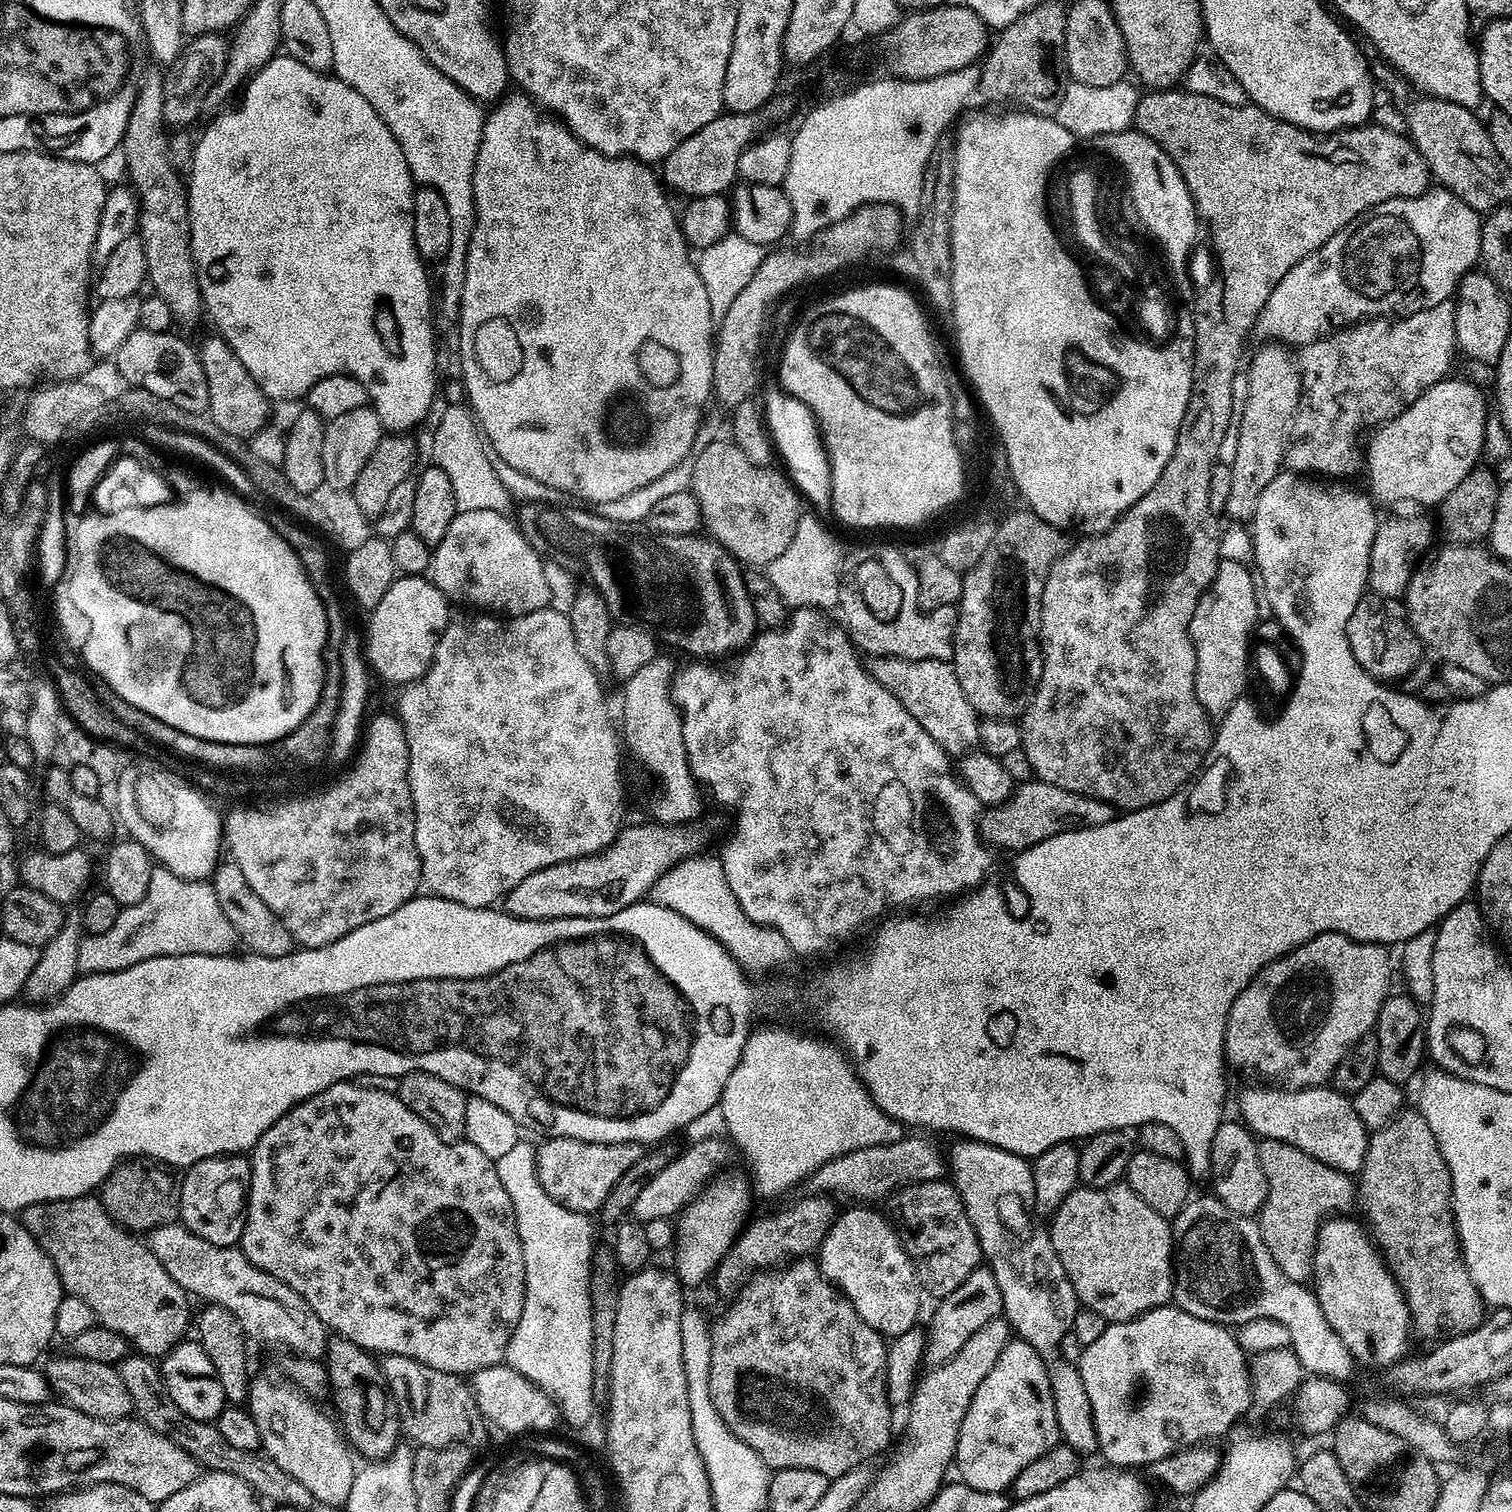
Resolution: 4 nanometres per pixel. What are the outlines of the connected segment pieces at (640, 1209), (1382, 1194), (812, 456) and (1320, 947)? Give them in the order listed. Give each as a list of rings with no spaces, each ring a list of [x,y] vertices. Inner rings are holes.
[[[723,1139],[697,1140],[689,1143],[664,1170],[650,1177],[636,1188],[637,1198],[630,1209],[633,1221],[672,1220],[680,1211],[691,1204],[706,1185],[717,1175],[716,1172],[728,1160],[729,1145]]]
[[[1401,1110],[1386,1127],[1379,1128],[1377,1132],[1369,1135],[1366,1158],[1358,1173],[1358,1208],[1364,1211],[1365,1217],[1363,1216],[1363,1219],[1370,1229],[1371,1239],[1378,1245],[1388,1267],[1392,1269],[1393,1276],[1396,1277],[1396,1280],[1400,1283],[1400,1288],[1404,1291],[1408,1310],[1412,1313],[1413,1329],[1417,1333],[1421,1332],[1424,1336],[1432,1336],[1435,1332],[1461,1336],[1462,1333],[1474,1330],[1478,1325],[1485,1323],[1484,1311],[1486,1311],[1486,1305],[1483,1298],[1480,1297],[1478,1286],[1474,1286],[1474,1278],[1470,1278],[1470,1274],[1466,1270],[1464,1255],[1460,1252],[1460,1235],[1456,1232],[1456,1219],[1452,1213],[1452,1178],[1446,1158],[1442,1158],[1442,1150],[1438,1150],[1438,1142],[1434,1138],[1434,1134],[1430,1134],[1430,1126],[1426,1126],[1426,1118],[1422,1118],[1419,1110],[1408,1111]]]
[[[781,387],[768,388],[762,399],[762,411],[772,436],[775,451],[784,458],[787,466],[786,474],[797,488],[797,491],[820,510],[827,511],[831,507],[832,476],[828,451],[820,435],[819,424],[812,411],[789,395]]]
[[[1327,932],[1318,934],[1310,938],[1302,946],[1298,946],[1293,952],[1287,952],[1284,956],[1279,956],[1273,964],[1267,964],[1256,977],[1249,982],[1246,990],[1234,998],[1234,1002],[1228,1011],[1228,1021],[1226,1022],[1226,1034],[1224,1035],[1224,1055],[1227,1063],[1232,1064],[1240,1072],[1249,1072],[1264,1082],[1271,1082],[1276,1086],[1283,1086],[1289,1090],[1294,1088],[1319,1088],[1327,1085],[1332,1079],[1332,1071],[1342,1062],[1342,1058],[1350,1049],[1375,1029],[1376,1019],[1382,1010],[1384,1000],[1390,994],[1388,988],[1392,984],[1392,960],[1388,957],[1389,949],[1382,944],[1371,944],[1355,940],[1349,936],[1344,936],[1340,932]]]

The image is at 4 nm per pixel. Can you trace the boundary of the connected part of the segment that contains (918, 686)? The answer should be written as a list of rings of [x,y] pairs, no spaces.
[[[868,656],[866,660],[868,673],[876,679],[938,742],[938,746],[948,753],[949,757],[959,758],[975,749],[980,742],[981,717],[970,706],[970,698],[966,698],[966,690],[962,690],[962,682],[958,682],[958,674],[952,669],[948,660],[907,660],[897,656]]]

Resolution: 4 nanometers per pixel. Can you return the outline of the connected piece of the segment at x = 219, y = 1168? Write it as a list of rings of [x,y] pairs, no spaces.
[[[225,1154],[211,1156],[202,1162],[194,1162],[183,1173],[180,1185],[179,1219],[198,1238],[206,1238],[206,1242],[214,1242],[214,1246],[227,1248],[239,1245],[240,1235],[244,1229],[244,1215],[248,1202],[248,1187],[252,1181],[252,1166],[249,1157],[244,1154]]]

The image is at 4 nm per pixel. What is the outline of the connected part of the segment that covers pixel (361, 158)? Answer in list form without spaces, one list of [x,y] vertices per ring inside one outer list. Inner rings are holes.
[[[277,54],[277,55],[275,55],[275,56],[273,56],[273,58],[272,58],[272,60],[270,60],[270,61],[268,61],[268,62],[266,62],[266,64],[265,64],[265,66],[264,66],[264,68],[260,68],[260,69],[258,69],[258,70],[257,70],[257,71],[256,71],[256,72],[255,72],[255,73],[253,73],[253,75],[252,75],[252,76],[251,76],[251,77],[250,77],[250,79],[249,79],[249,80],[248,80],[248,82],[247,82],[247,83],[246,83],[246,84],[244,84],[244,86],[243,86],[243,88],[242,88],[242,95],[243,95],[243,94],[244,94],[244,97],[242,97],[242,98],[241,98],[241,100],[240,100],[240,105],[238,105],[238,106],[237,106],[237,108],[232,108],[232,109],[230,109],[230,110],[229,110],[229,112],[226,112],[226,111],[227,111],[227,110],[224,110],[224,111],[221,111],[221,112],[220,112],[220,113],[219,113],[219,114],[216,114],[216,115],[220,115],[220,114],[221,114],[221,116],[216,116],[216,117],[214,117],[214,118],[213,118],[213,120],[212,120],[212,121],[210,121],[210,122],[209,122],[209,124],[208,124],[208,129],[206,129],[206,130],[205,130],[205,132],[204,132],[204,133],[202,133],[202,134],[201,134],[201,136],[198,136],[198,139],[197,139],[197,140],[196,140],[196,141],[195,141],[195,144],[194,144],[194,147],[193,147],[193,150],[192,150],[192,162],[191,162],[191,165],[190,165],[190,171],[189,171],[189,172],[188,172],[188,173],[187,173],[187,175],[188,175],[188,174],[189,174],[189,176],[186,176],[186,187],[187,187],[187,189],[188,189],[188,217],[189,217],[189,218],[190,218],[190,246],[191,246],[191,247],[192,247],[192,257],[193,257],[193,258],[194,258],[194,266],[195,266],[195,267],[196,267],[196,277],[197,277],[197,278],[198,278],[198,286],[199,286],[199,287],[200,287],[200,293],[201,293],[201,294],[202,294],[202,298],[203,298],[203,299],[204,299],[204,311],[205,311],[205,313],[206,313],[206,316],[207,316],[207,319],[208,319],[208,320],[209,320],[209,321],[210,321],[210,320],[211,320],[211,319],[212,319],[212,324],[213,324],[213,326],[214,326],[214,327],[216,327],[216,328],[213,328],[213,329],[215,329],[215,331],[216,331],[216,332],[217,332],[217,333],[218,333],[218,334],[219,334],[219,336],[221,336],[221,337],[222,337],[222,338],[223,338],[223,340],[225,340],[225,342],[227,342],[227,343],[228,343],[228,345],[229,345],[229,346],[230,346],[230,350],[234,350],[234,354],[238,354],[238,362],[242,362],[242,366],[246,366],[246,370],[250,370],[250,378],[254,378],[254,382],[258,382],[258,386],[259,386],[259,387],[260,387],[260,389],[262,389],[262,390],[263,390],[263,391],[264,391],[264,392],[265,392],[265,394],[266,394],[266,395],[268,395],[268,398],[269,398],[269,401],[272,401],[272,402],[276,402],[276,400],[296,400],[296,399],[298,399],[298,398],[299,398],[299,396],[300,396],[300,399],[301,399],[301,398],[304,398],[304,397],[307,397],[307,394],[308,394],[308,392],[309,392],[309,391],[310,391],[310,390],[311,390],[311,388],[312,388],[312,387],[313,387],[313,386],[314,386],[314,382],[318,382],[318,381],[319,381],[319,380],[321,380],[321,379],[322,379],[322,378],[326,378],[326,377],[327,377],[327,376],[349,376],[349,377],[350,377],[350,378],[354,378],[354,379],[355,379],[355,380],[357,380],[357,381],[358,381],[358,382],[362,382],[362,386],[363,386],[363,387],[364,387],[364,389],[366,389],[366,391],[368,391],[368,398],[369,398],[369,401],[370,401],[370,404],[371,404],[371,407],[373,407],[373,408],[375,408],[375,409],[376,409],[376,413],[377,413],[377,414],[378,414],[378,418],[379,418],[379,419],[380,419],[380,424],[381,424],[381,425],[382,425],[382,426],[383,426],[383,428],[384,428],[384,429],[386,429],[386,430],[387,430],[387,431],[388,431],[388,432],[389,432],[389,433],[392,433],[392,434],[408,434],[408,433],[411,433],[411,432],[412,432],[412,431],[413,431],[413,430],[412,430],[412,429],[411,429],[411,428],[416,428],[416,427],[418,427],[418,426],[419,426],[419,424],[420,424],[420,423],[422,423],[422,422],[423,422],[423,420],[424,420],[424,419],[426,419],[426,418],[427,418],[427,416],[428,416],[428,411],[430,411],[430,410],[431,410],[431,408],[432,408],[432,399],[434,399],[434,398],[435,398],[435,396],[436,396],[436,340],[435,340],[435,338],[434,338],[434,337],[432,337],[432,316],[433,316],[433,320],[434,320],[434,288],[433,288],[433,285],[432,285],[432,288],[431,288],[431,286],[430,286],[430,285],[428,285],[428,272],[427,272],[427,270],[426,270],[426,269],[424,269],[424,268],[427,268],[427,267],[426,267],[426,264],[425,264],[425,261],[423,261],[423,260],[421,260],[421,258],[420,258],[420,255],[419,255],[419,254],[418,254],[418,250],[417,250],[417,249],[416,249],[416,247],[415,247],[415,246],[414,246],[414,234],[413,234],[413,233],[412,233],[412,231],[413,231],[413,230],[414,230],[414,218],[413,218],[413,217],[412,217],[412,194],[413,194],[413,191],[414,191],[414,181],[413,181],[413,178],[412,178],[412,175],[411,175],[411,174],[410,174],[410,166],[409,166],[409,165],[408,165],[408,163],[407,163],[407,162],[406,162],[406,154],[402,154],[402,146],[398,146],[398,142],[397,142],[397,141],[396,141],[396,139],[395,139],[395,138],[394,138],[394,134],[390,134],[390,130],[389,130],[389,129],[388,129],[388,127],[387,127],[387,126],[386,126],[386,122],[382,122],[382,118],[378,118],[378,110],[374,110],[374,106],[370,106],[370,102],[366,102],[366,98],[362,98],[362,94],[358,94],[358,90],[354,90],[354,89],[353,89],[353,88],[351,88],[351,87],[350,87],[350,86],[346,86],[346,82],[342,82],[342,81],[341,81],[341,80],[339,80],[339,78],[337,78],[337,76],[336,76],[336,75],[335,75],[335,74],[325,74],[325,73],[323,73],[323,72],[316,72],[316,71],[314,71],[314,69],[310,69],[310,68],[309,68],[309,67],[308,67],[308,66],[304,66],[304,65],[303,65],[303,64],[302,64],[302,62],[298,62],[298,61],[296,61],[296,60],[295,60],[295,59],[294,59],[294,57],[292,57],[292,56],[289,56],[289,55],[287,55],[287,54]]]

